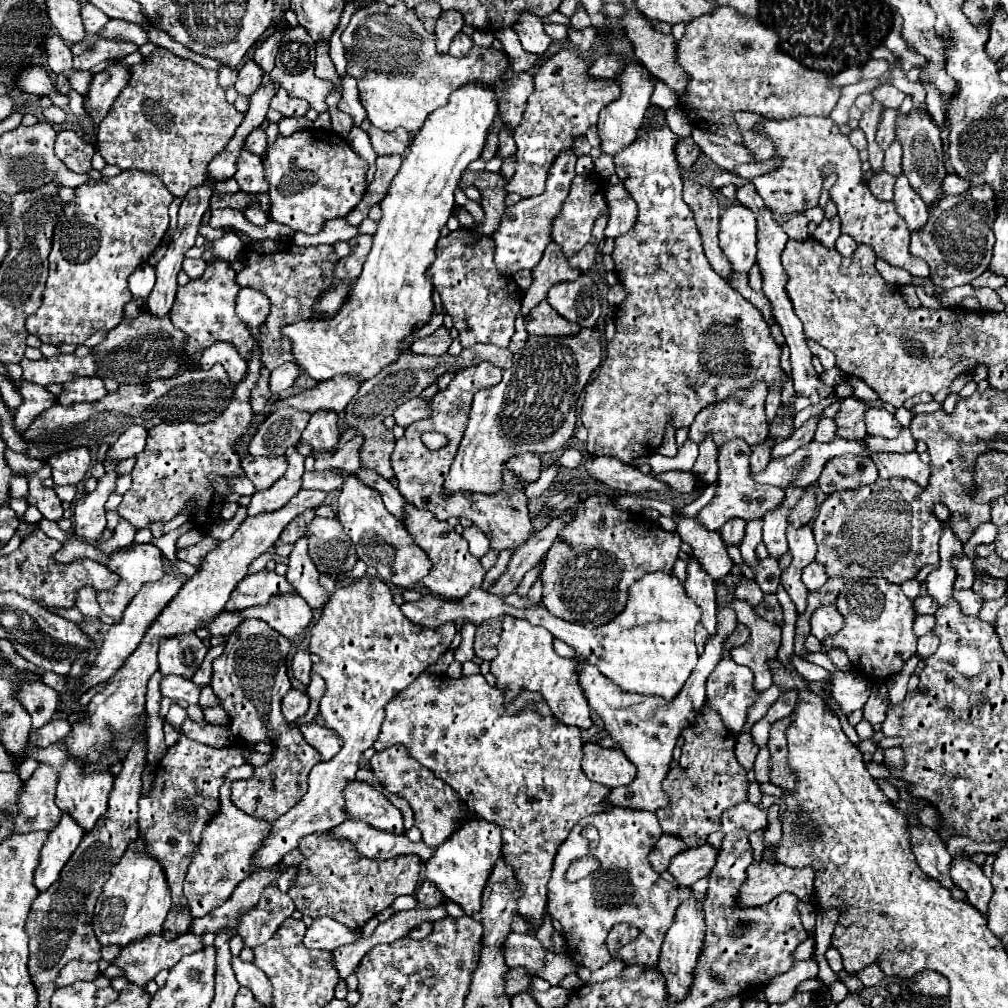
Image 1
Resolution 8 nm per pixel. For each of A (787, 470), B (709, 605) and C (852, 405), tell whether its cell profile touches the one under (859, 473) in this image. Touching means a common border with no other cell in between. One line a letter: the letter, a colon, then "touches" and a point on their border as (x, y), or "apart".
A: touches (841, 456)
B: apart
C: apart

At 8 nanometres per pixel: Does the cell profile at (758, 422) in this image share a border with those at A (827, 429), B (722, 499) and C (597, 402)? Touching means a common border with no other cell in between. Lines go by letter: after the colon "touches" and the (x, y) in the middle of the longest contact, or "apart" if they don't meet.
A: apart
B: touches (733, 438)
C: touches (729, 396)

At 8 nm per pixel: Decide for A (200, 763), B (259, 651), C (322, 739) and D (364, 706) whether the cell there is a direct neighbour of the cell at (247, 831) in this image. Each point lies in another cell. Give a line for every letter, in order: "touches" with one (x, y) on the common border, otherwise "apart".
A: touches (200, 839)
B: touches (238, 807)
C: apart
D: touches (259, 848)

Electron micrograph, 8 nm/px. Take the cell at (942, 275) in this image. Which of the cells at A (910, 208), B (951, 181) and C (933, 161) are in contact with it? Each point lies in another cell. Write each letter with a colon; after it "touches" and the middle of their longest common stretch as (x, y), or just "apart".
A: touches (926, 224)
B: touches (958, 194)
C: touches (937, 202)

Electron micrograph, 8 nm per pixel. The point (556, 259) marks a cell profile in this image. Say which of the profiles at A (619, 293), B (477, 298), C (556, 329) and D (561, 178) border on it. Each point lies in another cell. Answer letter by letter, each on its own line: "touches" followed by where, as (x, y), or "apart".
A: apart
B: touches (520, 300)
C: touches (534, 307)
D: touches (543, 255)

